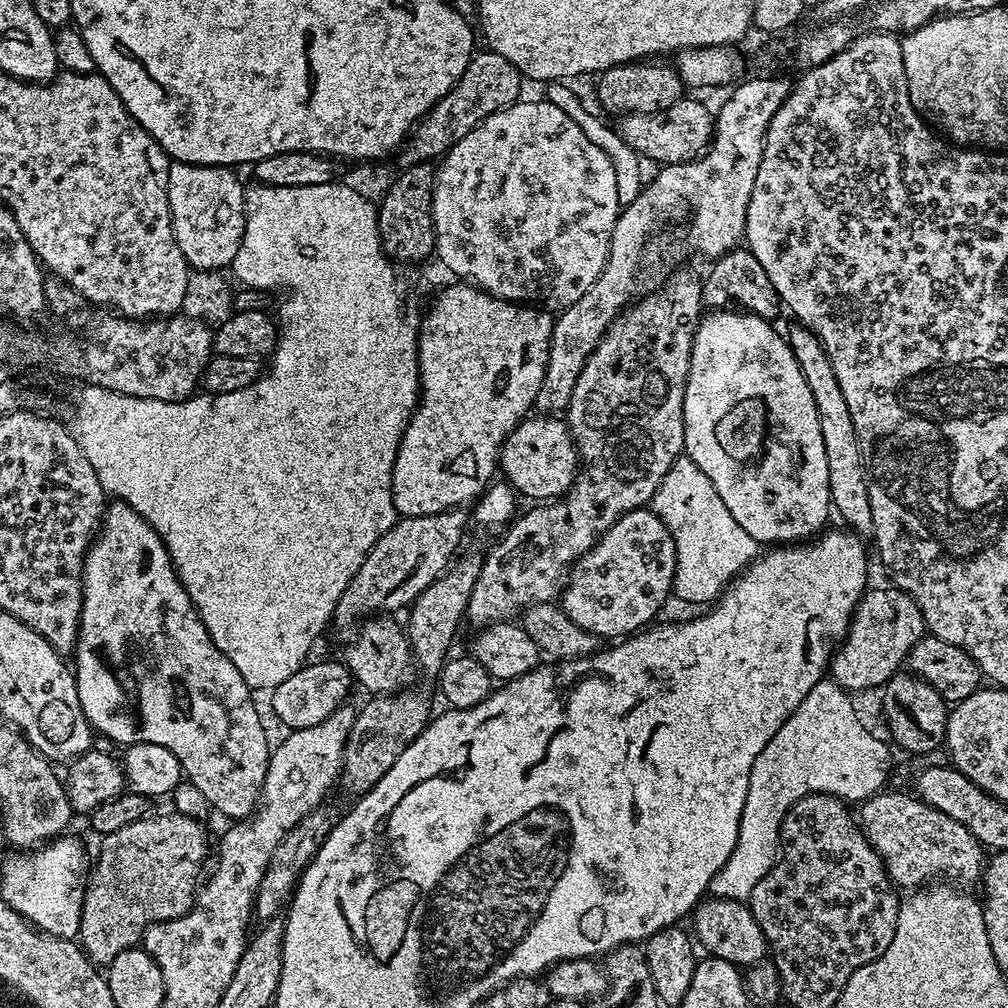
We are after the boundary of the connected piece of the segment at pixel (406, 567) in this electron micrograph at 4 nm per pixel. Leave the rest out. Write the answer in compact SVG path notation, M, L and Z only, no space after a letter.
M464 510L397 519L395 526L382 534L370 554L366 554L358 574L354 574L342 598L338 598L334 624L340 628L355 625L361 618L376 614L376 604L396 604L400 608L400 600L406 600L411 605L408 596L416 600L453 563L456 547L464 536L464 523L469 520L469 513Z

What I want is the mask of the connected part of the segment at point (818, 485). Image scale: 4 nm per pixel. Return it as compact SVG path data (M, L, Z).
M712 310L701 315L684 391L684 452L714 482L718 498L750 538L764 546L783 546L815 537L827 525L832 499L814 394L802 378L787 339L772 327L769 321L743 310Z

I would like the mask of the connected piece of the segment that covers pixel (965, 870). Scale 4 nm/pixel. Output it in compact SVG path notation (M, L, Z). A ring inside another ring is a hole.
M881 790L859 805L858 823L864 830L864 836L882 858L888 878L897 889L919 890L933 882L955 882L960 886L968 886L964 884L972 884L975 880L977 883L981 879L986 863L986 852L974 838L974 834L970 834L970 830L962 826L962 822L954 822L954 818L925 804L915 795L907 796L904 792L888 791Z

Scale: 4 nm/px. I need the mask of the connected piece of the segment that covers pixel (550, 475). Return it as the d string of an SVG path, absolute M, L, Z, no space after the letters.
M532 414L500 445L499 471L503 479L521 497L529 496L532 502L551 502L570 491L576 481L578 457L572 431L563 419L552 414Z

